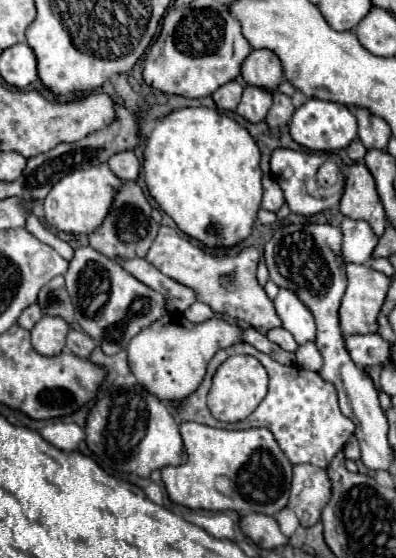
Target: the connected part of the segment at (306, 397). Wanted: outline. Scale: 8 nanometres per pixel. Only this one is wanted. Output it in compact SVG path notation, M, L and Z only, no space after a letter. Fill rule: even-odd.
M236 344L232 348L226 348L226 350L220 350L212 362L208 364L208 374L206 374L206 380L202 382L202 386L180 406L178 410L178 416L180 420L194 420L194 422L202 422L202 424L208 424L208 426L214 426L214 428L232 428L232 430L242 430L242 428L256 428L256 426L266 426L276 442L280 444L280 448L286 452L286 458L292 462L292 464L302 464L302 462L310 462L314 466L320 466L320 468L326 468L330 464L330 460L334 458L334 454L344 448L346 440L350 438L350 434L354 432L354 424L350 418L346 418L340 408L338 408L338 398L336 398L336 390L330 382L322 380L322 376L318 372L310 372L302 366L284 366L276 360L272 360L270 356L258 352L254 346L250 344ZM228 354L250 354L254 358L258 358L268 376L270 376L270 384L268 384L268 394L266 398L260 402L260 406L246 418L246 420L240 420L236 424L226 424L226 422L220 422L216 420L208 406L206 406L206 396L208 396L208 390L210 390L210 382L212 382L212 376L214 372L218 370L218 366L228 358Z

